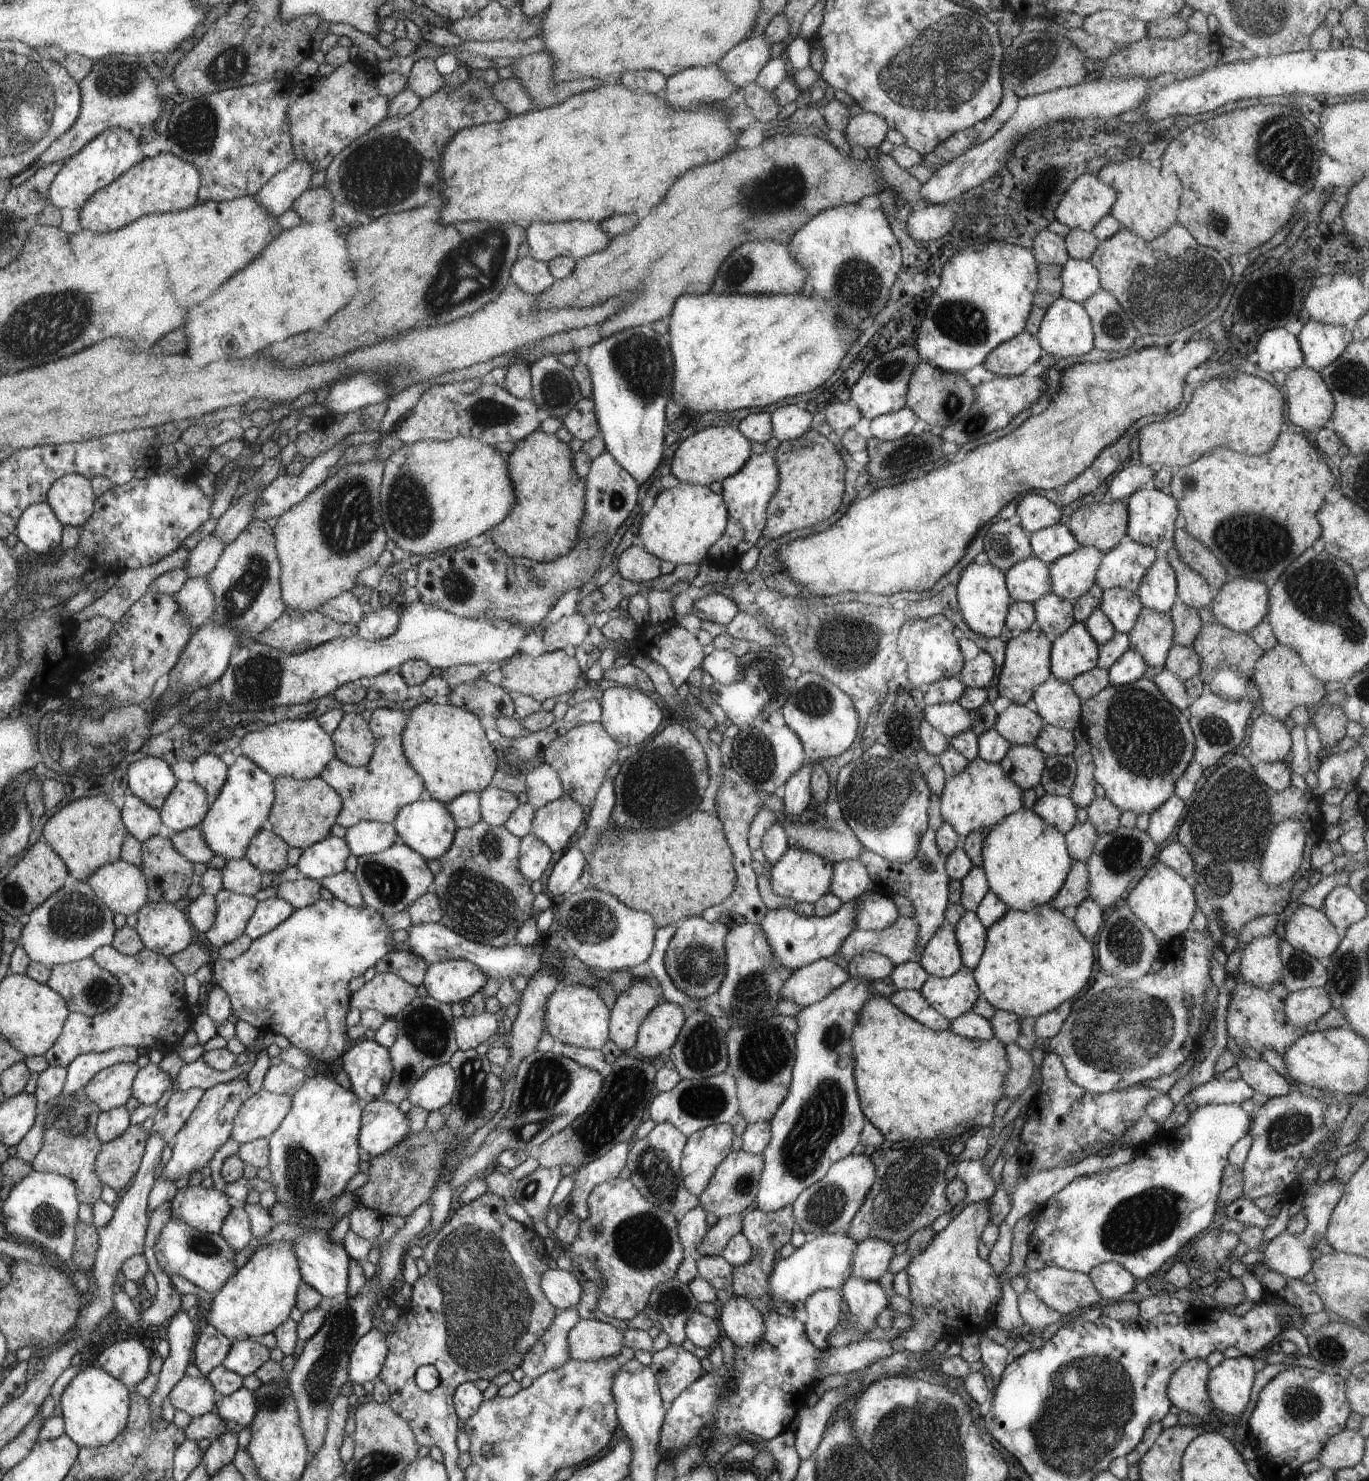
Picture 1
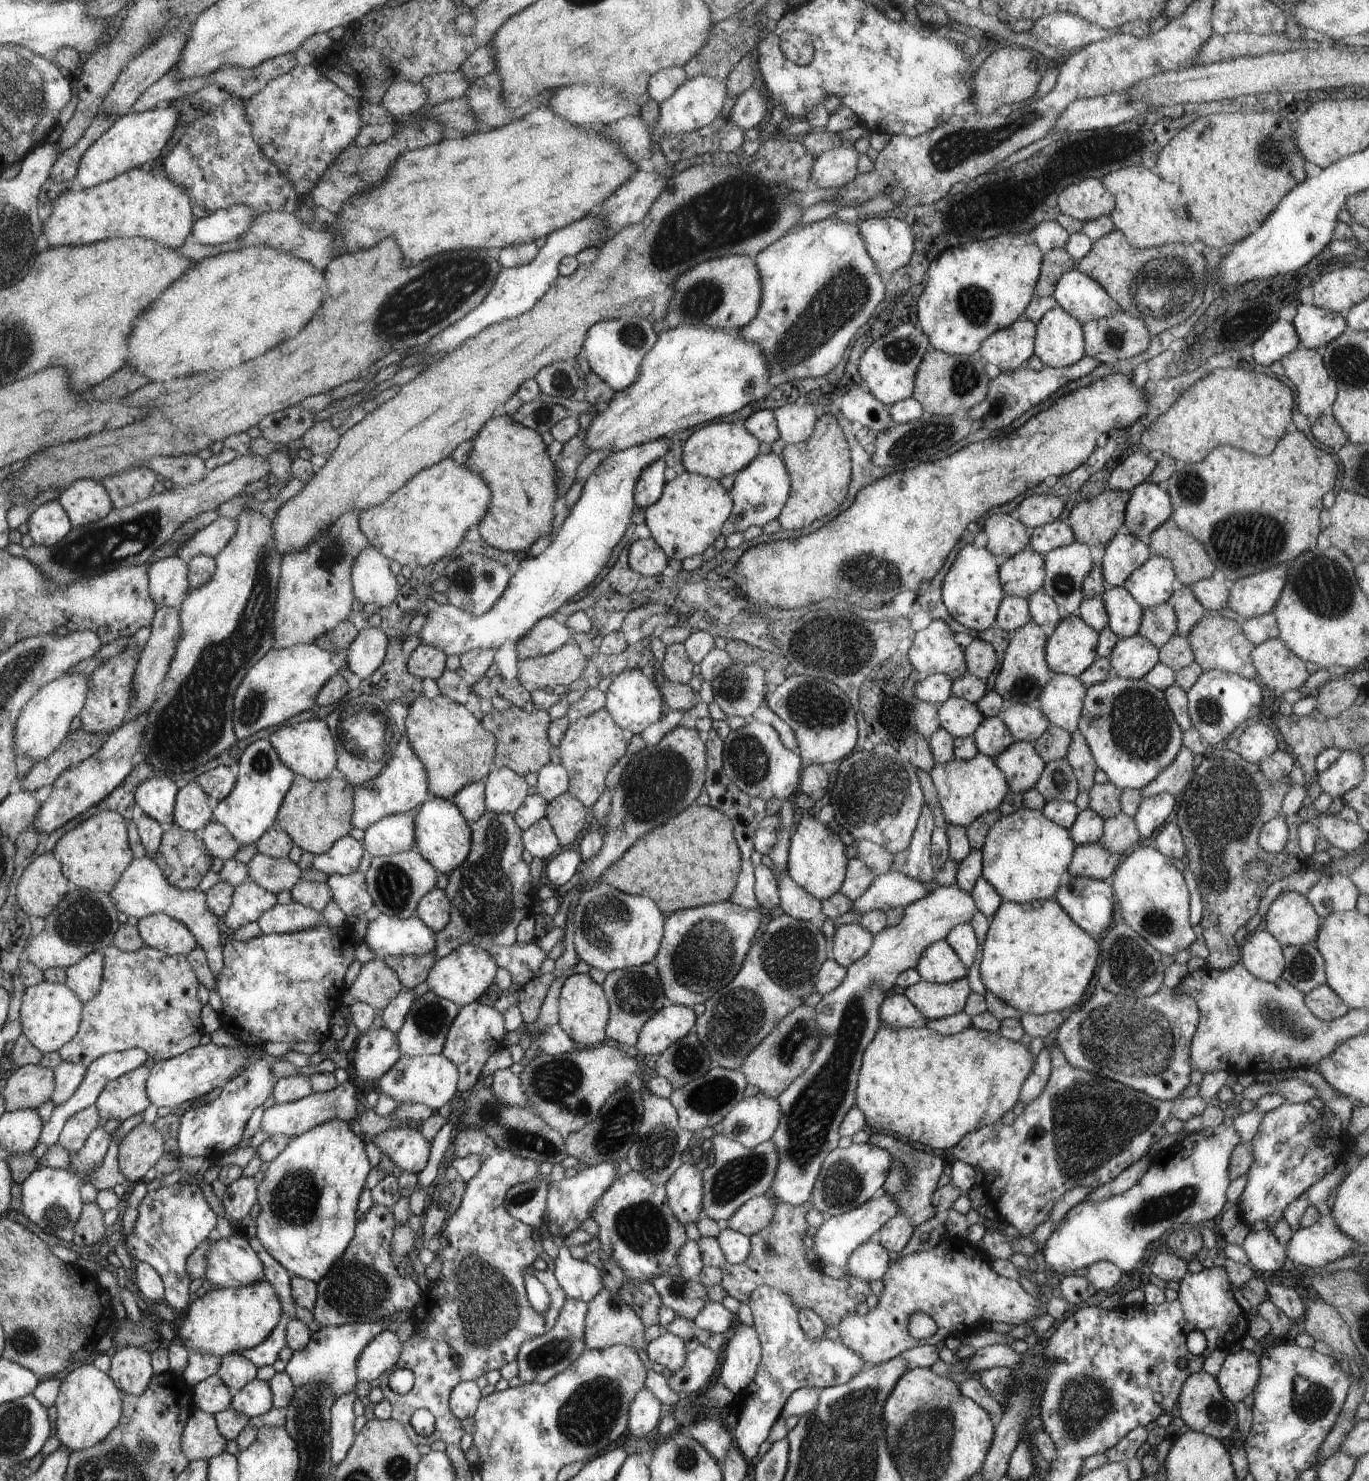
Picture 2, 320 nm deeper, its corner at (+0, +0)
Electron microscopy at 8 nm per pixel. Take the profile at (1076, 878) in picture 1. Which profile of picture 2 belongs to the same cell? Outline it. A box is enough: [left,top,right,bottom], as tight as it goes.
[1068,841,1122,881]

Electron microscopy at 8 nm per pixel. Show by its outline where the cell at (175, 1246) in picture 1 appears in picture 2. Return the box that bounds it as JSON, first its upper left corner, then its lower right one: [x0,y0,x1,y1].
[205,1235,265,1288]

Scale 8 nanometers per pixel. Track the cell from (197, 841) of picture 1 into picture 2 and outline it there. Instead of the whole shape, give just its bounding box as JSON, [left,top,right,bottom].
[199,820,240,859]

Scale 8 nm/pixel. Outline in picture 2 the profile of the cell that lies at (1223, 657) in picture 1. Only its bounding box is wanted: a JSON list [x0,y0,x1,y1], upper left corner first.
[1186,614,1257,679]

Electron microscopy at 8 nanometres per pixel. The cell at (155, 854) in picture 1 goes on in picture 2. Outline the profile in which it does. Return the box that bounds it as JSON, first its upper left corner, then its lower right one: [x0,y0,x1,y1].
[152,824,212,888]

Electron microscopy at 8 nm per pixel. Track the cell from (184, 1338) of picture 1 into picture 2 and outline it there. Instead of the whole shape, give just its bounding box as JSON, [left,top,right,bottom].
[125,1181,218,1311]

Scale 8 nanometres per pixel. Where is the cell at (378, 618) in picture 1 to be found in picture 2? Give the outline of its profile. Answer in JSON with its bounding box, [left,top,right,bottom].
[347,627,386,680]

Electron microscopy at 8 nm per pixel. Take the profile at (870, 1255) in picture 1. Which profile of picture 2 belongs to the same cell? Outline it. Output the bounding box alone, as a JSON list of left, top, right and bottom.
[868,1212,915,1254]

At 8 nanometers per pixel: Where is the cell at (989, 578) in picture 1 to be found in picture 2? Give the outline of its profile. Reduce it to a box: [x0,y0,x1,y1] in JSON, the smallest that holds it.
[942,543,1005,632]

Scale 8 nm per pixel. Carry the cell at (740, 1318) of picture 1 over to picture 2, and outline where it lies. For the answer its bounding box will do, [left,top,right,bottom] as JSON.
[720,1326,762,1395]

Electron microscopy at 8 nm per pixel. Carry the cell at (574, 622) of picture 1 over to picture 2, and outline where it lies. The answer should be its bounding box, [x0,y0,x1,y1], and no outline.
[513,617,570,660]

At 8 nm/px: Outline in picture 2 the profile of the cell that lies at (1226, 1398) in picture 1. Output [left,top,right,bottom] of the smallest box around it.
[1215,1349,1261,1402]

